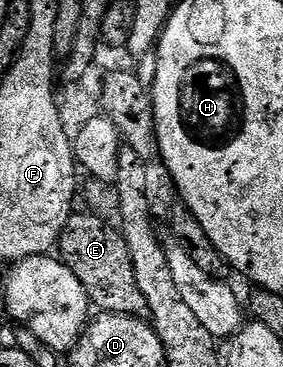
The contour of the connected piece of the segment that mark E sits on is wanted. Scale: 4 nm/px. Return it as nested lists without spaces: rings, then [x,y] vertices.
[[[75,213],[61,234],[59,258],[69,266],[71,273],[75,273],[75,277],[79,277],[83,289],[89,294],[90,304],[98,312],[138,317],[148,312],[143,289],[139,289],[139,281],[135,281],[135,265],[131,261],[131,253],[127,253],[127,241],[123,241],[114,224],[112,227],[104,223],[97,215]]]

